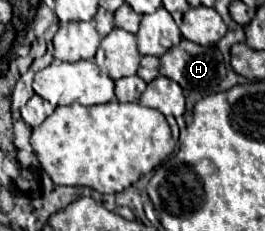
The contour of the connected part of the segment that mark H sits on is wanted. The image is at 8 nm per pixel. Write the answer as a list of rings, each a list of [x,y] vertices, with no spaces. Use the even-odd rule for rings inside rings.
[[[181,40],[179,46],[167,50],[161,56],[159,72],[175,80],[185,92],[215,92],[225,78],[227,68],[223,54],[217,46],[201,46],[189,40]]]

